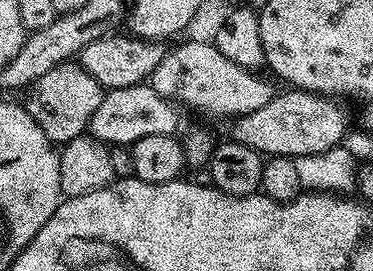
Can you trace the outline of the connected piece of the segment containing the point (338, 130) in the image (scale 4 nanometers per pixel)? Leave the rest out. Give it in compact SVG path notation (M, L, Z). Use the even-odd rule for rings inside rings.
M287 89L284 95L272 94L261 109L238 116L230 138L241 145L249 145L267 157L325 153L344 142L347 119L338 106L342 107L334 98L315 95L311 91Z

